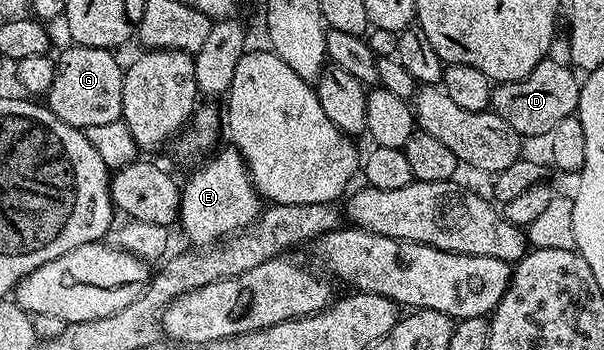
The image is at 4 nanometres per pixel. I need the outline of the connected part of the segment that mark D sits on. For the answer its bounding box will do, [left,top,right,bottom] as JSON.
[490,59,581,138]

